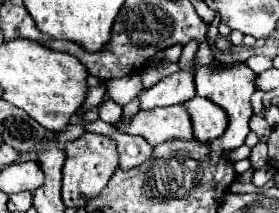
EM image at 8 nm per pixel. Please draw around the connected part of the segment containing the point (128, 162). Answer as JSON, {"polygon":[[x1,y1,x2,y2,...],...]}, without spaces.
{"polygon":[[97,119,95,123,91,123,87,127,91,133,101,133,111,137,117,143,117,153,119,153,119,169,131,169,141,165,141,161,149,159,153,155,153,145,149,145,143,137,137,135,129,135,129,133,121,133,119,129,115,129,115,125,109,125,101,119]]}

